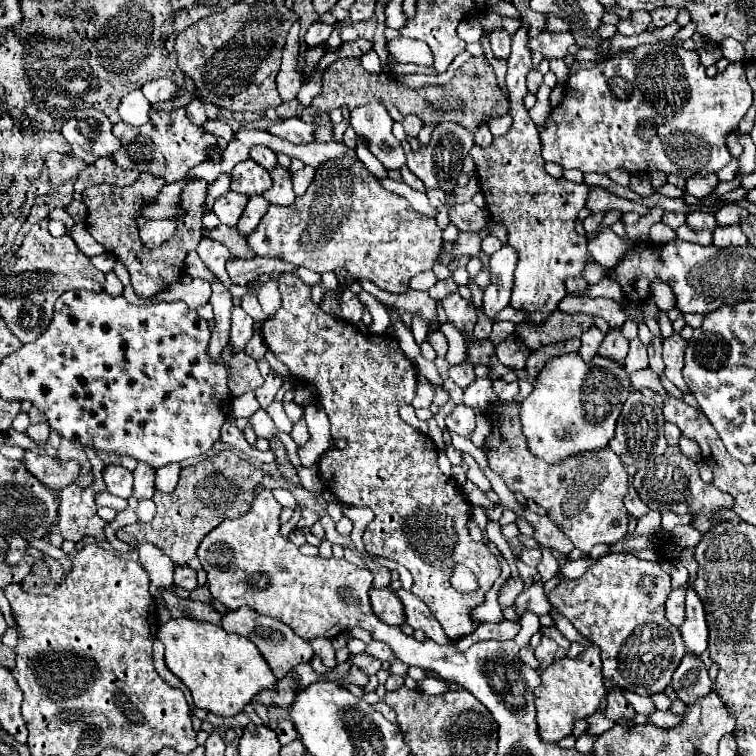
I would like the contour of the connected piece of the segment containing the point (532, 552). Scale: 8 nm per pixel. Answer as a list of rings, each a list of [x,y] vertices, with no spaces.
[[[524,549],[520,553],[520,561],[524,561],[530,567],[536,567],[540,563],[540,559],[542,559],[542,551],[540,549]]]

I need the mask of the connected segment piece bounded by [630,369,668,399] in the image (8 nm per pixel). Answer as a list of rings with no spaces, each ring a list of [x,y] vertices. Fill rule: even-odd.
[[[644,369],[644,371],[636,371],[636,373],[632,373],[632,375],[630,375],[630,385],[632,385],[634,391],[640,391],[642,387],[650,387],[652,391],[660,393],[664,399],[668,397],[668,391],[662,387],[660,377],[654,375],[650,369]]]

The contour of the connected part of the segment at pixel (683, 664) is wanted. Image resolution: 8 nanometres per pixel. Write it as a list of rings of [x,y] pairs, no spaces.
[[[686,653],[672,675],[672,687],[680,701],[692,705],[692,701],[708,695],[712,691],[712,681],[708,677],[708,669],[700,661],[700,657]]]

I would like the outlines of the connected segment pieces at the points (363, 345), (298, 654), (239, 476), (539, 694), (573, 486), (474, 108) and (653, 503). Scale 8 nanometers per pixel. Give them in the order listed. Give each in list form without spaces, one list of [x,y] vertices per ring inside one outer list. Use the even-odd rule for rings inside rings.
[[[282,273],[278,277],[278,289],[282,293],[282,307],[276,315],[268,317],[262,323],[264,343],[282,363],[290,367],[296,377],[316,387],[318,403],[330,417],[332,437],[348,441],[346,449],[330,449],[320,457],[320,479],[324,479],[324,485],[330,489],[330,493],[336,495],[336,501],[340,501],[342,505],[370,507],[374,511],[374,519],[372,523],[368,523],[362,537],[366,551],[392,559],[412,573],[414,587],[410,591],[430,607],[434,617],[444,627],[446,635],[452,641],[470,635],[474,631],[472,609],[484,603],[484,595],[490,591],[502,571],[490,547],[484,541],[474,541],[468,535],[466,523],[470,519],[470,505],[464,495],[458,495],[460,489],[456,487],[456,483],[440,473],[436,465],[436,443],[428,435],[406,425],[398,415],[398,407],[410,403],[412,395],[416,393],[416,367],[404,355],[392,335],[360,333],[354,325],[326,315],[312,303],[311,287],[296,273]],[[454,563],[474,565],[474,573],[480,585],[476,591],[460,593],[452,589],[450,575]]]
[[[240,607],[236,611],[228,611],[222,617],[222,627],[228,633],[238,633],[238,635],[248,637],[260,649],[260,653],[264,655],[264,659],[268,661],[270,669],[274,671],[274,675],[278,679],[286,677],[294,665],[310,663],[312,657],[314,657],[314,651],[308,645],[308,641],[300,641],[300,637],[296,637],[296,633],[292,633],[292,629],[288,629],[288,625],[284,625],[284,623],[280,623],[280,621],[268,617],[268,615],[256,613],[254,609],[248,609],[248,607]]]
[[[222,451],[214,457],[208,457],[196,465],[182,467],[180,481],[176,485],[174,493],[162,493],[156,491],[154,501],[158,507],[156,517],[150,523],[134,523],[128,527],[122,527],[116,531],[116,537],[130,545],[140,543],[152,543],[158,549],[162,549],[174,565],[186,567],[192,557],[196,557],[196,549],[216,525],[224,519],[236,519],[242,517],[254,499],[254,489],[262,481],[262,469],[240,459],[232,451]],[[230,491],[234,491],[234,497],[230,499]]]
[[[592,645],[584,649],[582,655],[576,659],[558,659],[550,665],[550,669],[544,669],[540,675],[542,683],[534,691],[538,735],[544,743],[558,743],[560,739],[572,735],[576,719],[590,717],[598,709],[598,703],[606,697],[606,687],[602,683],[600,649],[598,645]]]
[[[492,403],[488,407],[492,435],[486,441],[484,452],[467,438],[448,430],[451,443],[456,449],[469,453],[479,466],[490,465],[490,469],[494,469],[504,479],[512,493],[518,491],[542,505],[548,511],[548,517],[582,553],[588,553],[598,543],[620,541],[628,533],[628,511],[624,507],[624,495],[628,493],[628,473],[624,471],[624,463],[612,453],[610,447],[606,447],[600,451],[588,451],[568,457],[558,465],[546,465],[530,453],[518,413],[518,403],[510,407]]]
[[[470,57],[462,67],[456,69],[452,81],[448,85],[428,85],[420,89],[410,89],[400,85],[398,81],[390,79],[384,71],[382,73],[368,73],[360,59],[338,59],[322,73],[322,91],[312,101],[312,107],[324,113],[332,109],[348,107],[348,111],[366,105],[368,101],[390,101],[402,115],[416,115],[424,121],[424,125],[440,123],[440,121],[454,121],[464,125],[470,133],[476,133],[480,123],[488,123],[494,117],[508,113],[508,99],[498,87],[496,75],[492,65],[486,57]]]
[[[666,453],[660,457],[654,457],[652,461],[648,461],[644,467],[640,467],[636,471],[636,475],[632,477],[632,485],[638,491],[642,503],[646,503],[650,509],[654,511],[672,511],[672,513],[688,513],[692,515],[692,525],[700,531],[706,533],[714,523],[712,517],[716,511],[720,509],[732,509],[734,501],[728,493],[722,493],[720,489],[716,489],[710,483],[704,483],[700,479],[698,467],[692,459],[688,459],[682,453]]]

